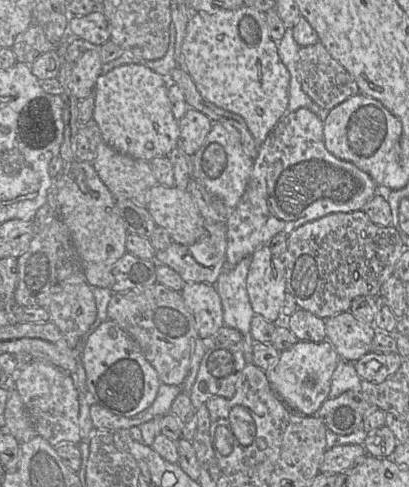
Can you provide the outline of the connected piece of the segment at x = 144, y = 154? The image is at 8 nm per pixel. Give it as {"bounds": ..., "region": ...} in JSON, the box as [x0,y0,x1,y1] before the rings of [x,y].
{"bounds":[92,65,179,161],"region":[[[120,65],[97,78],[94,99],[92,119],[100,129],[102,141],[116,151],[136,160],[150,161],[167,157],[177,148],[179,122],[171,110],[166,77],[144,65]]]}

